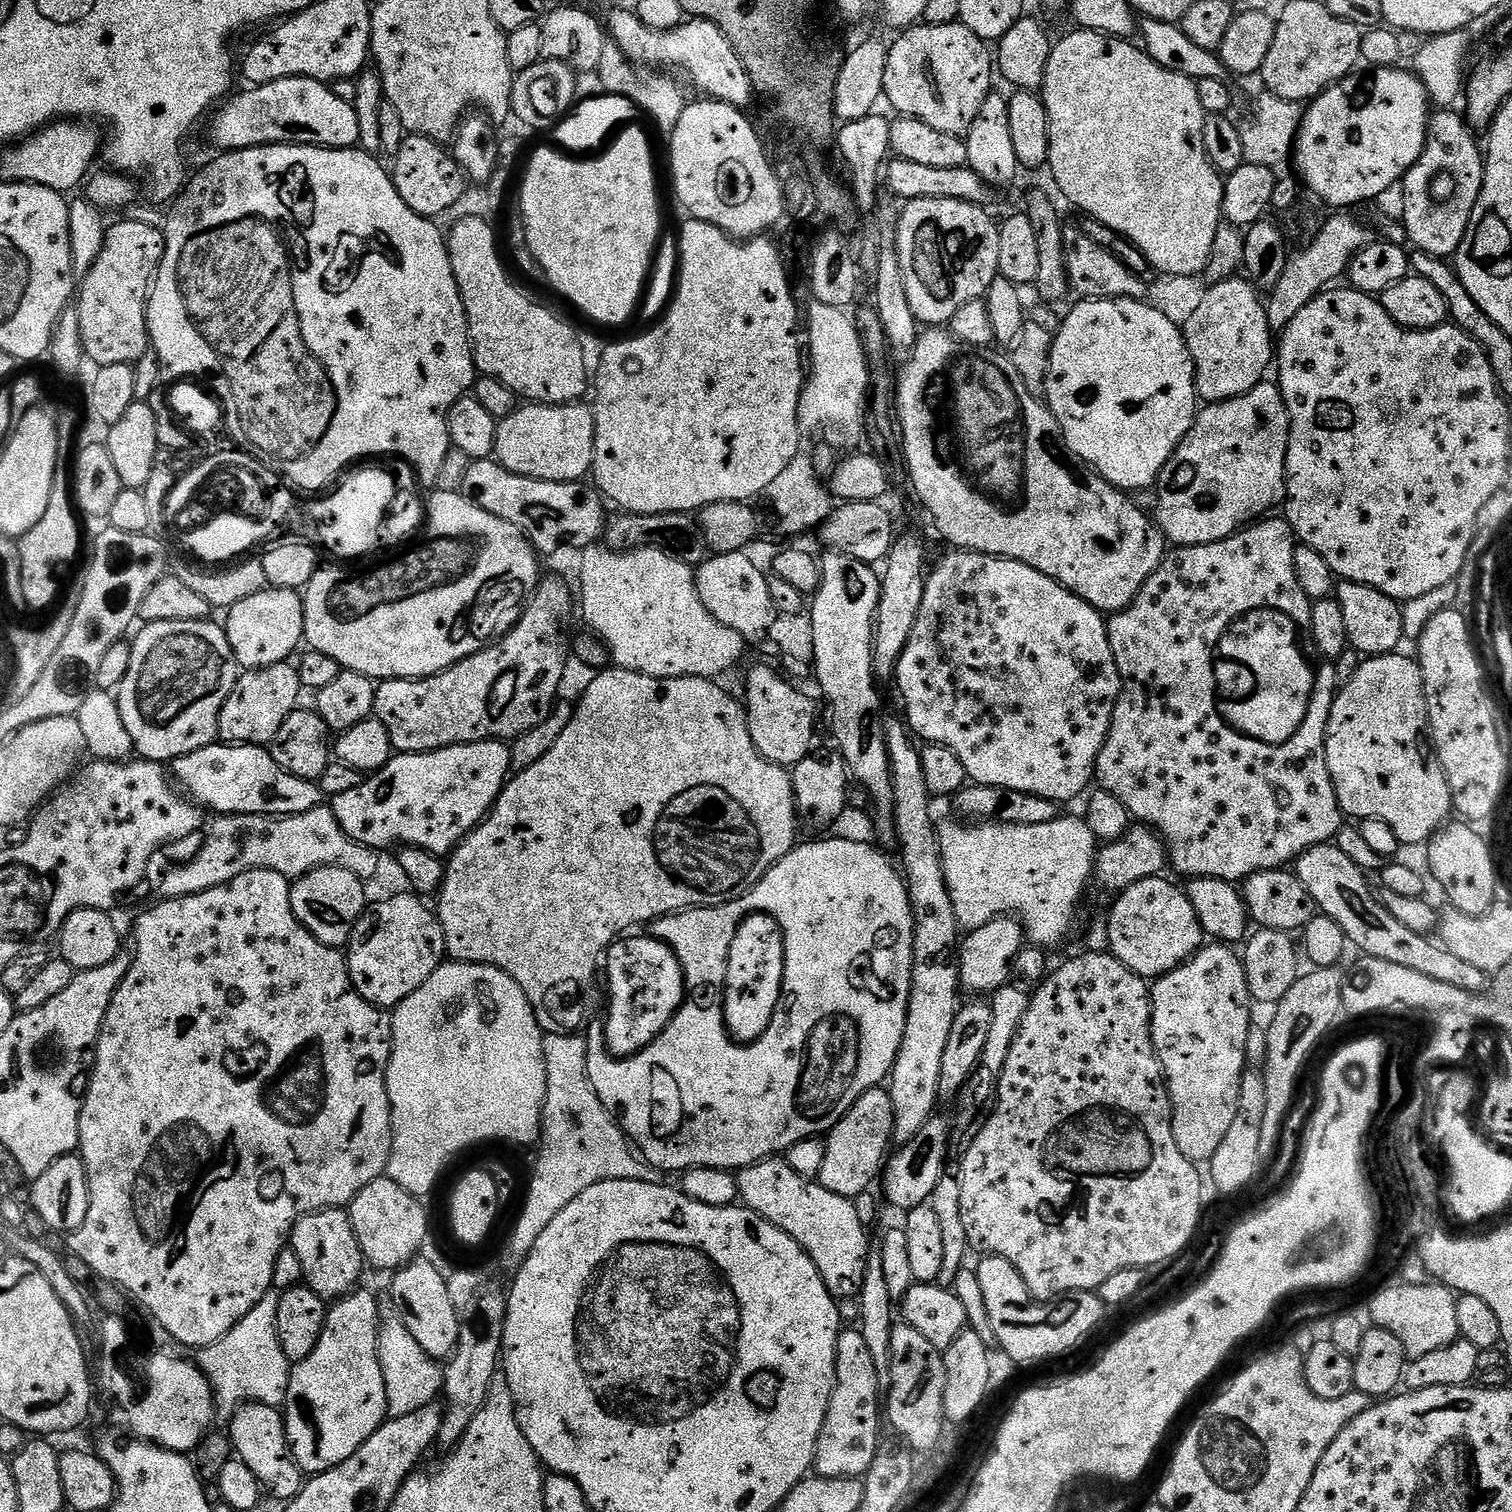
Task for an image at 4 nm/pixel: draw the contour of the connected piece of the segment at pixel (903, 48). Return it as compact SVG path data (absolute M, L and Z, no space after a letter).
M921 22L913 27L903 29L897 36L900 37L898 37L896 41L893 39L888 49L883 99L885 101L889 100L889 102L892 103L893 113L926 122L926 126L934 126L934 130L942 130L942 134L954 134L955 136L963 137L970 130L974 118L978 118L978 110L982 110L982 102L986 102L988 95L994 91L994 84L992 84L992 72L994 76L994 56L990 51L989 45L985 43L985 41L980 40L978 34L971 32L965 24L959 22L947 24L946 26L934 26L933 24Z

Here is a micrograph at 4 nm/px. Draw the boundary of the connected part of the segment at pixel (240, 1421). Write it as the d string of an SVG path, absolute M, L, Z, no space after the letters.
M242 1404L235 1412L231 1413L229 1420L232 1421L228 1424L226 1435L232 1442L235 1459L240 1460L246 1466L250 1466L251 1472L254 1473L254 1478L258 1478L261 1489L267 1495L269 1492L274 1499L281 1500L281 1502L294 1499L304 1489L306 1476L305 1473L301 1472L298 1462L290 1450L283 1411L280 1408L271 1408L265 1404Z

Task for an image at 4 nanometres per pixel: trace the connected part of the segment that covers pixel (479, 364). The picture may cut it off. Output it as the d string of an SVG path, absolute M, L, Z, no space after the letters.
M466 217L455 223L446 236L450 266L458 282L460 297L468 319L468 336L472 339L472 357L476 360L477 373L493 376L498 382L510 386L521 401L534 404L574 404L585 399L584 391L590 388L590 364L584 357L580 336L560 316L548 308L535 304L523 296L508 281L500 252L496 249L496 232L487 219Z

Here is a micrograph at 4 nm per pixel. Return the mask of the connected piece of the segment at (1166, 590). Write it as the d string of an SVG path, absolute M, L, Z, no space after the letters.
M1261 518L1213 544L1173 547L1158 570L1146 578L1134 602L1120 612L1111 613L1106 620L1110 650L1114 650L1122 683L1108 737L1096 759L1094 780L1099 791L1114 794L1114 798L1126 806L1133 821L1151 828L1163 840L1171 867L1176 867L1184 878L1243 882L1259 872L1284 870L1306 850L1335 841L1342 827L1340 803L1330 778L1324 745L1332 700L1338 691L1336 666L1327 658L1312 660L1312 601L1302 586L1298 586L1294 574L1294 550L1298 541L1287 519L1272 519Z

